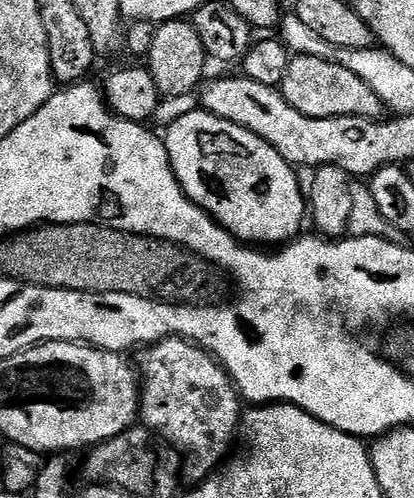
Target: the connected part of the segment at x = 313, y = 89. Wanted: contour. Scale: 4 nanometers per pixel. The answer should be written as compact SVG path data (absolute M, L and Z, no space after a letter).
M296 58L285 73L282 88L285 101L297 109L305 117L332 119L356 115L366 119L378 119L384 114L385 108L377 93L357 77L357 73L349 73L349 69L338 67L324 59Z

